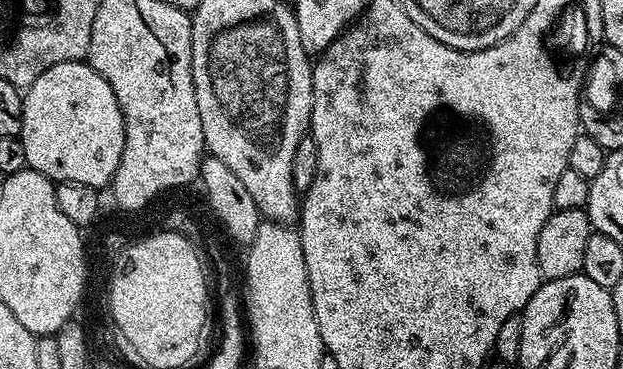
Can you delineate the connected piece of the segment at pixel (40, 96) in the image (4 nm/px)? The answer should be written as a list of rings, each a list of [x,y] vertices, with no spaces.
[[[89,62],[61,63],[52,65],[32,85],[25,88],[22,97],[22,133],[24,141],[24,157],[27,168],[48,176],[55,184],[79,183],[89,187],[105,188],[113,184],[114,174],[120,165],[120,157],[124,153],[126,126],[120,113],[120,105],[116,101],[116,93],[112,93],[112,85],[92,69]]]

